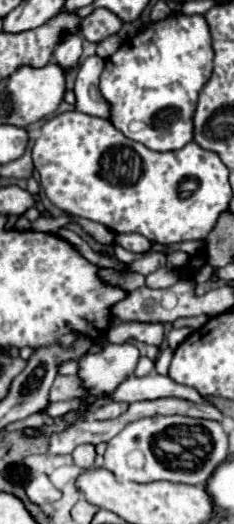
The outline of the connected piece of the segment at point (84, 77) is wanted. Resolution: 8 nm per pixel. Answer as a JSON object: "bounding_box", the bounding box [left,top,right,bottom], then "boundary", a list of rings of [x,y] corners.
{"bounding_box":[75,55,109,119],"boundary":[[[97,55],[87,57],[85,63],[79,67],[79,75],[75,81],[75,107],[81,113],[97,115],[103,119],[109,119],[109,103],[105,103],[101,91],[99,91],[99,75],[103,71],[105,61]]]}

